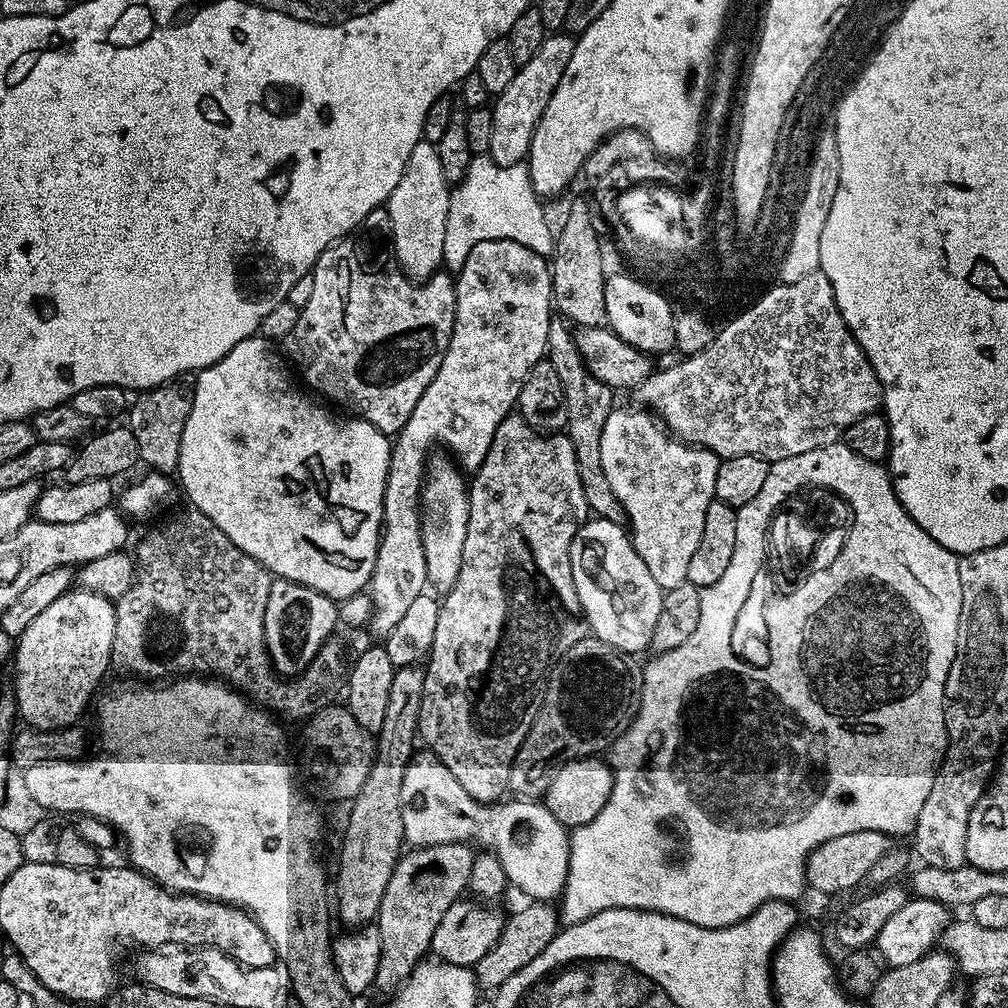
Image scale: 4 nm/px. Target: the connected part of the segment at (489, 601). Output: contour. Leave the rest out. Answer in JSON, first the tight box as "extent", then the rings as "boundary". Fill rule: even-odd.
{"extent":[419,414,590,804],"boundary":[[[510,414],[494,430],[490,450],[482,466],[475,469],[468,489],[470,502],[470,522],[466,522],[466,543],[462,546],[462,570],[458,570],[458,582],[449,592],[443,593],[438,627],[434,630],[434,646],[429,652],[424,668],[424,685],[422,686],[422,710],[420,711],[419,739],[424,740],[430,751],[458,778],[458,783],[465,788],[466,794],[480,804],[494,804],[501,799],[500,795],[508,792],[508,779],[514,758],[534,722],[548,685],[548,675],[559,660],[564,659],[566,650],[574,642],[585,639],[590,629],[584,619],[584,611],[578,602],[578,590],[574,590],[574,574],[570,566],[570,546],[578,530],[590,518],[586,493],[582,490],[582,478],[578,478],[578,458],[574,458],[574,442],[566,434],[545,434],[532,427],[526,417]]]}

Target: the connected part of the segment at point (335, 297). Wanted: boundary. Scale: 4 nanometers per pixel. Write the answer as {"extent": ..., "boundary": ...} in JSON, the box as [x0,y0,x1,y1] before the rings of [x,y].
{"extent":[282,206,456,434],"boundary":[[[384,206],[370,210],[370,214],[366,214],[366,218],[362,218],[362,222],[354,231],[330,245],[316,260],[310,274],[314,278],[314,290],[310,302],[306,302],[306,306],[300,309],[300,317],[294,326],[294,330],[290,330],[290,334],[282,342],[282,348],[288,351],[289,357],[287,356],[287,359],[289,361],[292,359],[304,371],[305,381],[303,380],[303,383],[305,385],[308,383],[313,388],[313,390],[311,389],[313,393],[321,392],[326,399],[333,400],[334,403],[341,404],[344,408],[349,408],[352,411],[349,413],[355,414],[361,420],[370,422],[379,432],[398,434],[402,430],[402,426],[406,426],[410,414],[414,414],[414,406],[418,402],[418,398],[422,398],[426,386],[430,386],[434,374],[438,374],[438,366],[442,366],[442,358],[450,346],[450,338],[454,330],[454,318],[456,317],[455,279],[444,270],[434,273],[423,282],[413,282],[408,279],[408,275],[401,270],[396,255],[392,252],[390,218],[387,207]]]}

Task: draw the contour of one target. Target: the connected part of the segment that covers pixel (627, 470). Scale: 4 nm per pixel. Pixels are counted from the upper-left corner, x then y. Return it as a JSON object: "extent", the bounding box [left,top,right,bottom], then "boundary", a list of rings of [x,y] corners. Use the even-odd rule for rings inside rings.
{"extent":[602,407,721,588],"boundary":[[[613,407],[606,426],[602,426],[602,470],[628,516],[630,539],[638,558],[646,562],[646,570],[660,588],[673,588],[688,579],[686,569],[702,539],[706,506],[716,499],[714,478],[718,478],[721,457],[675,439],[653,413],[631,407]]]}

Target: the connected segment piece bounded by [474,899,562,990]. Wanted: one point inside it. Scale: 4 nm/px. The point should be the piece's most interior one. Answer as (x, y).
(528, 932)

